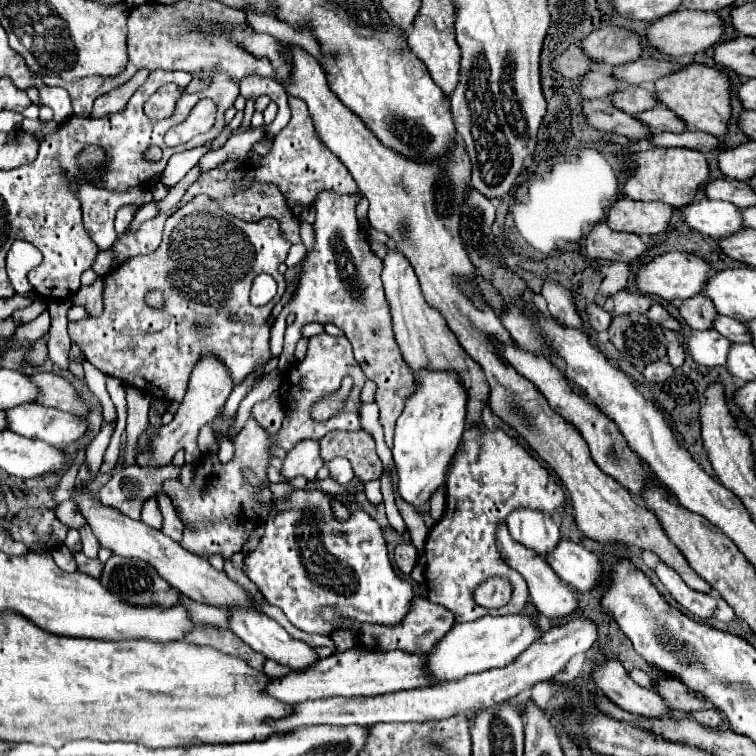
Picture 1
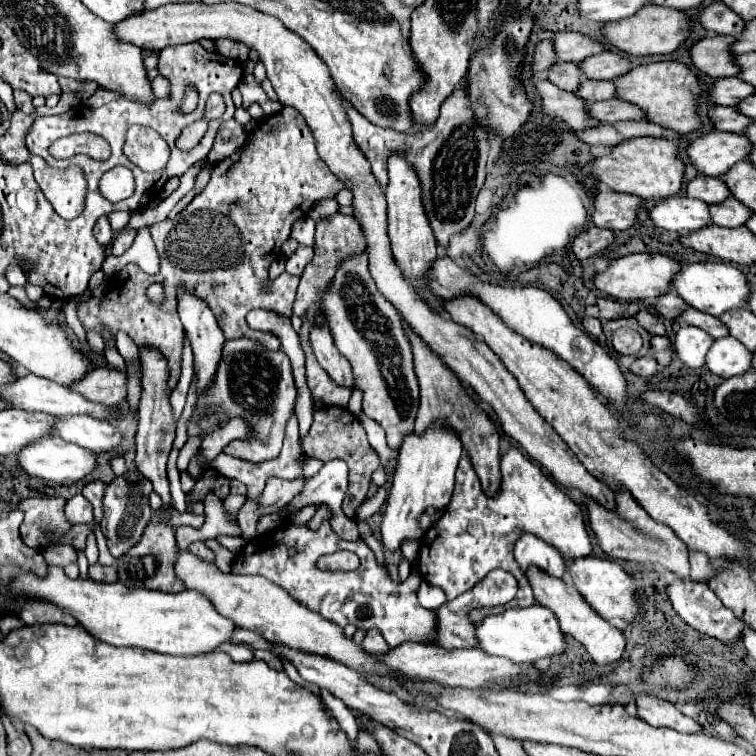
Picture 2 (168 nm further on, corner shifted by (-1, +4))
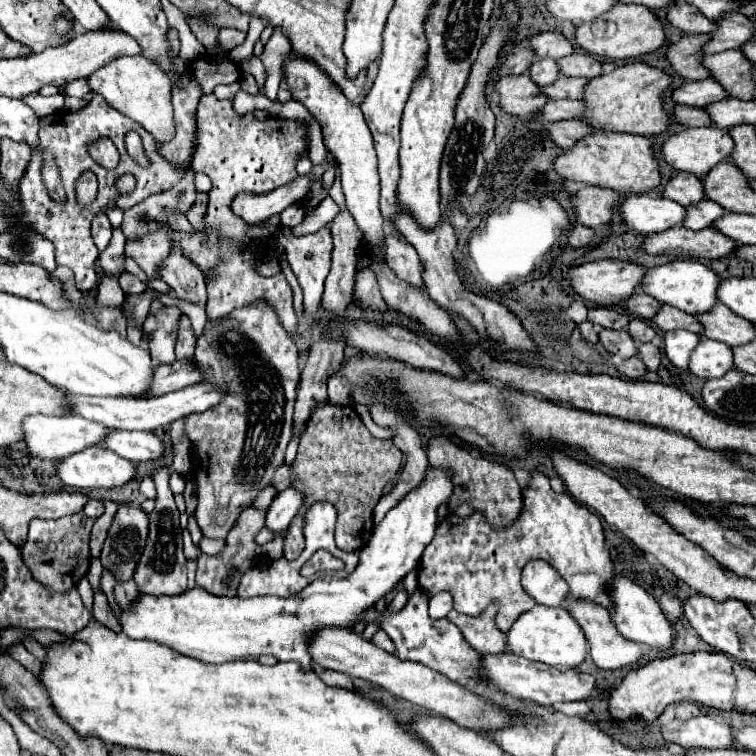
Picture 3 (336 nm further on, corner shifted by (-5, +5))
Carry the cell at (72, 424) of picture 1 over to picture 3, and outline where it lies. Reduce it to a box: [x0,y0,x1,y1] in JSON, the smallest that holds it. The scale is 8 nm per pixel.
[101,430,163,460]

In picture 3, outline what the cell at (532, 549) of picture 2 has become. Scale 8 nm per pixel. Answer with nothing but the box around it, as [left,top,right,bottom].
[521,560,569,606]

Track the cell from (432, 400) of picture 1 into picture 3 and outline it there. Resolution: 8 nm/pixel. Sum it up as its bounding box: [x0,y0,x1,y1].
[115,466,453,670]

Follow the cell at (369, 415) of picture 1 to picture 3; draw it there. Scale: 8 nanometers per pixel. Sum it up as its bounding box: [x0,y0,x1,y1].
[279,228,331,322]

